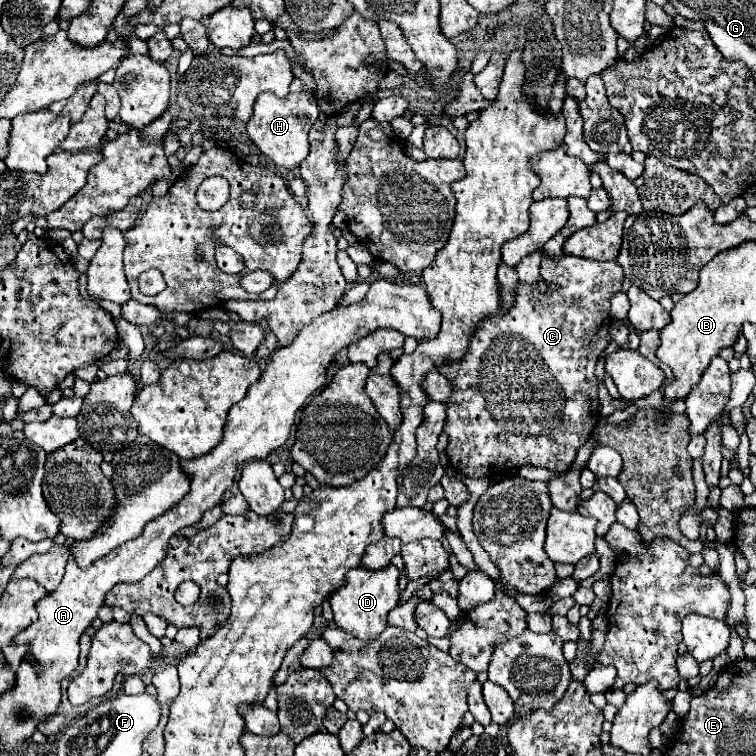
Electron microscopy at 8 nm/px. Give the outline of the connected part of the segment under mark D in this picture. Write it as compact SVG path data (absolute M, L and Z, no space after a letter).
M388 564L382 570L368 570L364 566L352 568L346 574L346 586L342 586L330 596L330 606L334 612L336 626L362 640L376 638L386 628L388 612L400 602L398 576L400 576L400 570L394 564Z

